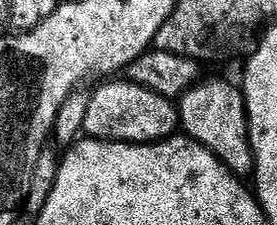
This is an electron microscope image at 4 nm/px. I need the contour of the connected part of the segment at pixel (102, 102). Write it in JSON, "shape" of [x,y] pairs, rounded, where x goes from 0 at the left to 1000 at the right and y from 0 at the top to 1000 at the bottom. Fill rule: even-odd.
{"shape":[[[415,356],[375,360],[386,369],[375,382],[339,391],[329,422],[307,564],[310,591],[325,609],[412,622],[419,631],[498,631],[505,640],[527,640],[538,631],[581,631],[592,613],[621,609],[650,573],[653,529],[646,516],[646,476],[621,440],[484,356],[455,356],[458,364],[401,360]]]}

